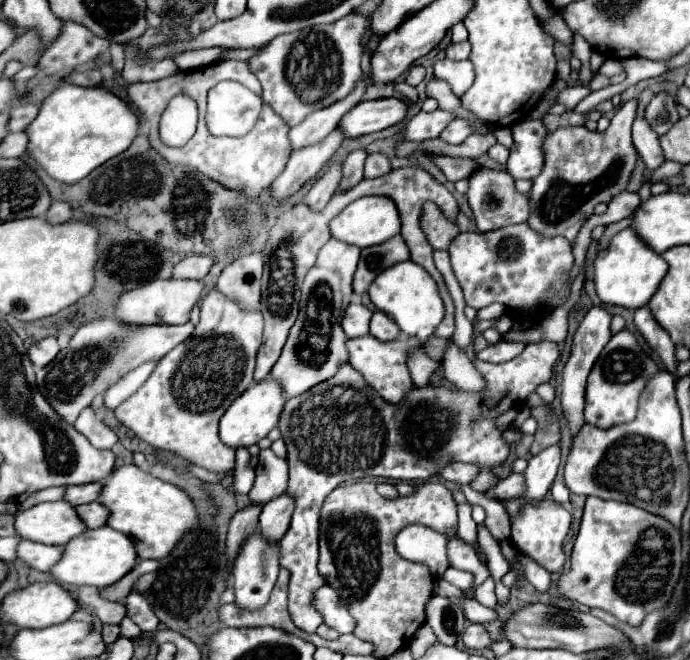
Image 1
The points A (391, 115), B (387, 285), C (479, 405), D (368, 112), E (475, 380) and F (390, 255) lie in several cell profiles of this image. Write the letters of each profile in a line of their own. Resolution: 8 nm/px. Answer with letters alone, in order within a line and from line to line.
A D
B
C
E
F

